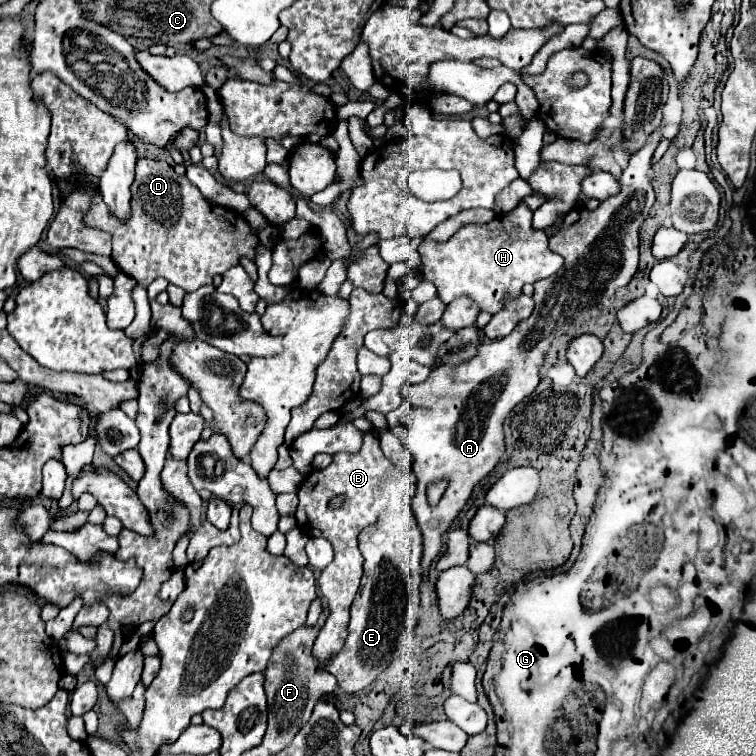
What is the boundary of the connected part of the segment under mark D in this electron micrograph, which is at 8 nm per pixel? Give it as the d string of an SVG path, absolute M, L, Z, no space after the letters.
M139 160L131 192L133 216L127 224L119 224L119 220L107 212L99 192L85 222L111 232L113 262L121 272L135 278L139 286L147 288L155 278L163 276L171 284L193 292L203 284L211 284L215 274L225 274L237 266L241 256L255 256L257 236L251 232L247 220L235 210L213 206L187 176L179 176L167 162Z

